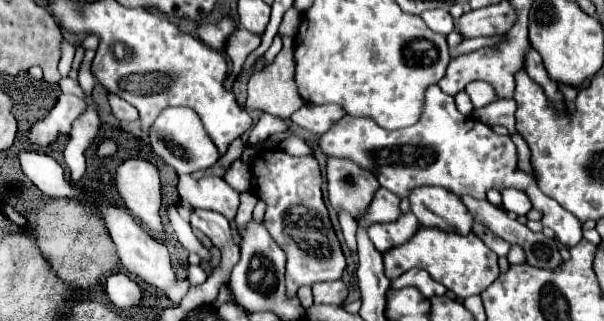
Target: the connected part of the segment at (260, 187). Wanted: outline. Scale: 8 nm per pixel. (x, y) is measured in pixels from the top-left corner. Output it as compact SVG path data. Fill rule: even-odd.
M265 150L251 170L253 194L267 202L265 226L287 254L287 294L295 296L301 286L339 280L345 270L345 256L323 202L323 176L317 160L309 156L295 158L282 150Z

